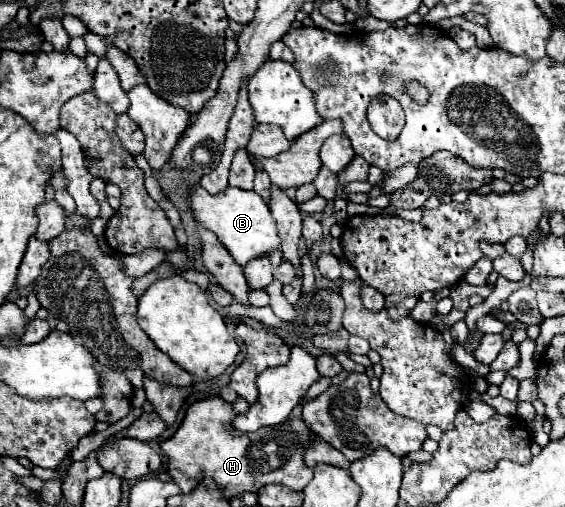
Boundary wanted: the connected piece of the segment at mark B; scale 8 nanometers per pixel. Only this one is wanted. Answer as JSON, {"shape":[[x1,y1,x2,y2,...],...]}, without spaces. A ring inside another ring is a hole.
{"shape":[[197,184,191,190,191,210,195,220,199,220,217,234,221,244,229,250,229,254,235,258,239,266,245,266,255,258,267,256,273,250,281,250,281,236,277,232,277,224,265,200,253,190,229,186,219,194,207,194,207,190]]}

